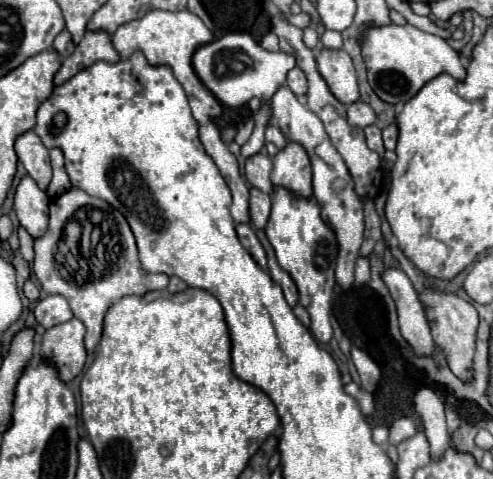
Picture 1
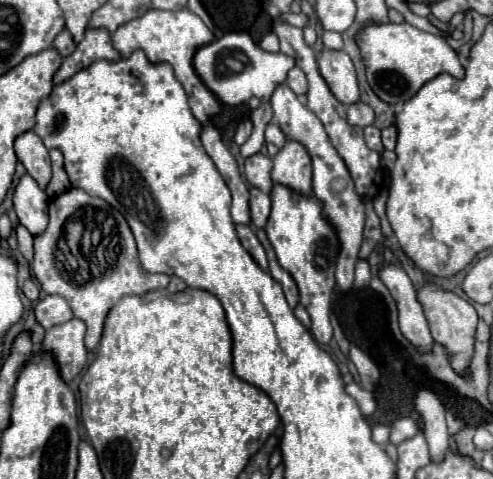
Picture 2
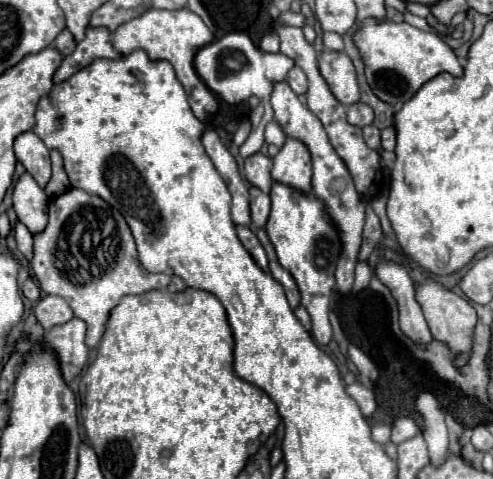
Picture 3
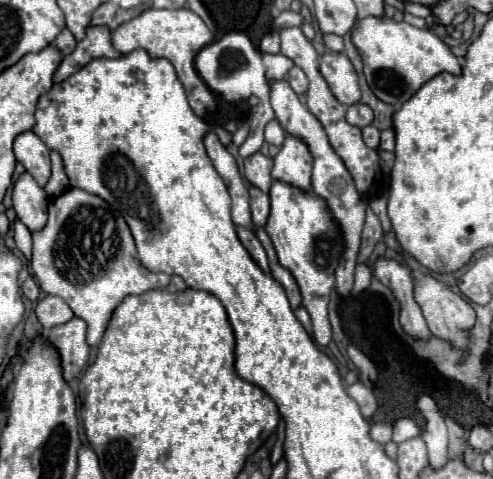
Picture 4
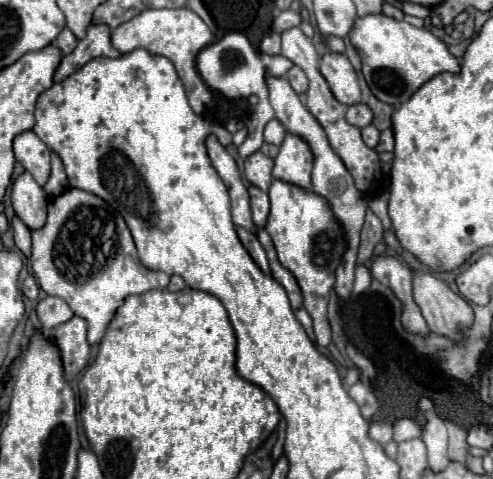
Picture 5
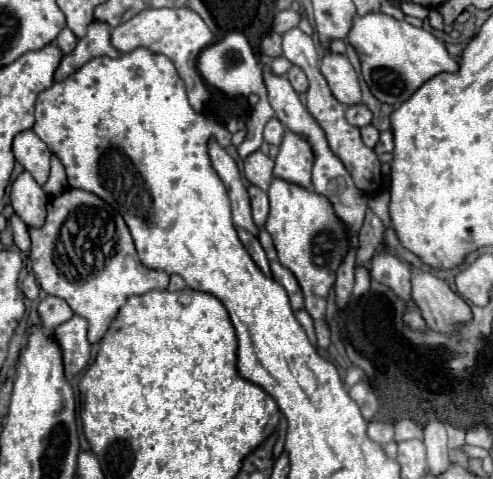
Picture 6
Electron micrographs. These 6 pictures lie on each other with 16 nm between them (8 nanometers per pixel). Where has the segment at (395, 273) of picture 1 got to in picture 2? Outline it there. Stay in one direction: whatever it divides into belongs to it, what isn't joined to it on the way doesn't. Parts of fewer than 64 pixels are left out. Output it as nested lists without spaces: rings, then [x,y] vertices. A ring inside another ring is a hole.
[[[384,266],[380,270],[380,280],[386,284],[392,298],[396,300],[400,330],[404,338],[408,338],[408,342],[418,352],[432,352],[434,340],[426,322],[422,304],[418,302],[416,290],[408,274],[400,266]]]

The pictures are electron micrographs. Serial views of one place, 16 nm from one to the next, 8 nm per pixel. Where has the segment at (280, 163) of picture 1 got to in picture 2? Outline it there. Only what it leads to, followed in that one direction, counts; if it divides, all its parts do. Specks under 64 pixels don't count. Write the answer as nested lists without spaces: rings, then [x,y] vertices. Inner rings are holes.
[[[286,142],[286,146],[274,156],[272,182],[282,184],[302,196],[312,194],[312,166],[302,144]]]

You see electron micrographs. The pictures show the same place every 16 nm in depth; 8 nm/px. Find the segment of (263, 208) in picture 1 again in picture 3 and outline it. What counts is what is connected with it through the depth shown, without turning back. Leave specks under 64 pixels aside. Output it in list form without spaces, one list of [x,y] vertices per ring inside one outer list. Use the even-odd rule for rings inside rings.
[[[254,186],[250,188],[250,212],[252,212],[252,226],[264,228],[270,216],[270,196]]]

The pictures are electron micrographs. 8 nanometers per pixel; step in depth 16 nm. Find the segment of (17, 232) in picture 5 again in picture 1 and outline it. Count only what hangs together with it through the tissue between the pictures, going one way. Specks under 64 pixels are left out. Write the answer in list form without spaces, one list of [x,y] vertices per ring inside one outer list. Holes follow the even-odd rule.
[[[20,228],[18,234],[20,234],[20,254],[24,256],[24,260],[28,264],[32,264],[32,260],[34,260],[34,248],[32,248],[34,240],[28,236],[28,232],[24,228]]]

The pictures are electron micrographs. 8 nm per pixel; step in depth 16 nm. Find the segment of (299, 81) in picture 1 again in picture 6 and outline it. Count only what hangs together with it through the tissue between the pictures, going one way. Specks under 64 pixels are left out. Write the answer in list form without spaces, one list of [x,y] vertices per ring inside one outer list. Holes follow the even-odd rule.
[[[292,66],[292,68],[288,70],[286,78],[290,80],[292,88],[294,88],[298,94],[302,94],[302,92],[306,92],[306,90],[308,90],[308,78],[306,78],[306,74],[304,74],[298,66]]]

